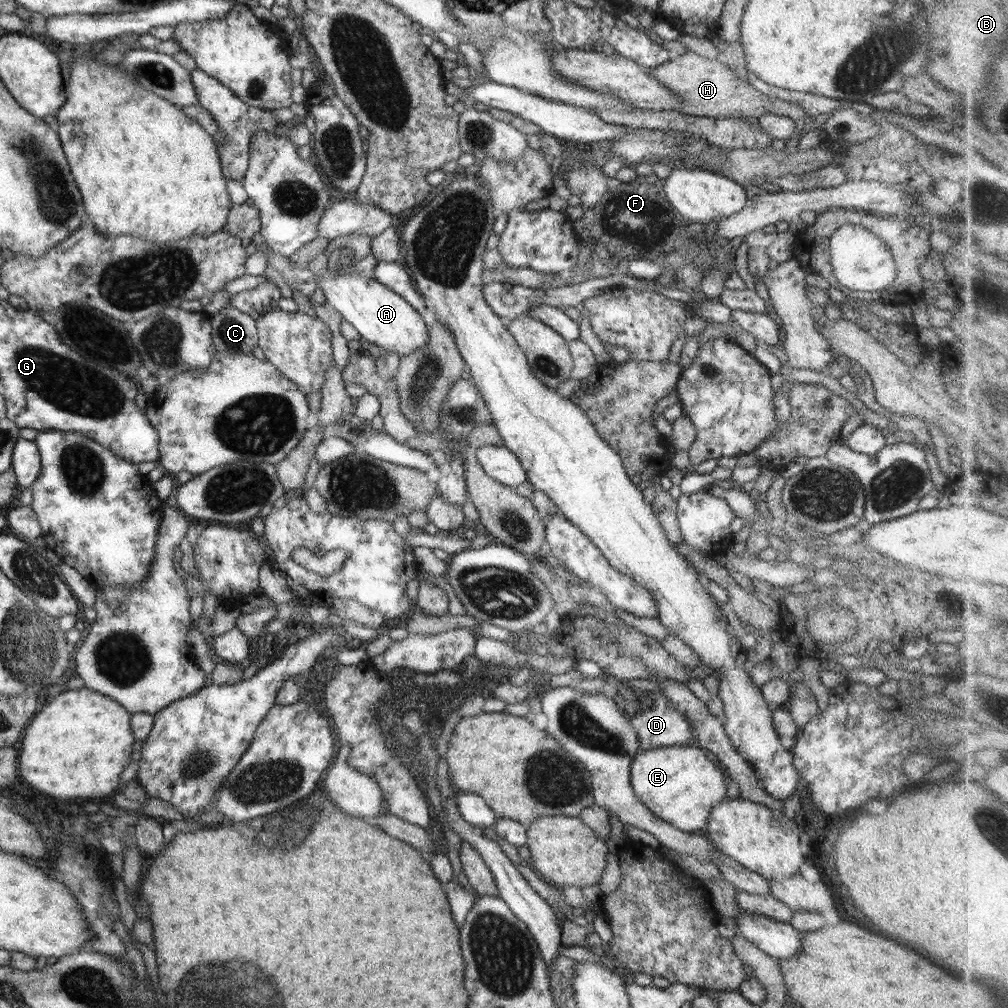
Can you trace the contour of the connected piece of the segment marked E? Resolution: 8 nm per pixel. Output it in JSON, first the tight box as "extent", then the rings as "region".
{"extent":[630,744,729,832],"region":[[[695,744],[656,747],[638,751],[630,767],[631,785],[644,806],[682,832],[706,826],[712,808],[725,800],[729,781],[712,755]]]}

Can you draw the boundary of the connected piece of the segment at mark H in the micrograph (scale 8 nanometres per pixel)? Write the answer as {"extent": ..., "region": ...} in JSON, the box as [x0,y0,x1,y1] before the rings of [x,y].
{"extent":[650,50,807,134],"region":[[[690,50],[678,59],[668,61],[651,69],[650,74],[662,85],[667,86],[681,100],[679,112],[704,118],[750,118],[764,114],[777,114],[791,118],[796,124],[795,134],[804,126],[807,114],[796,104],[758,92],[746,80],[737,79],[727,64],[719,59],[710,60]]]}

